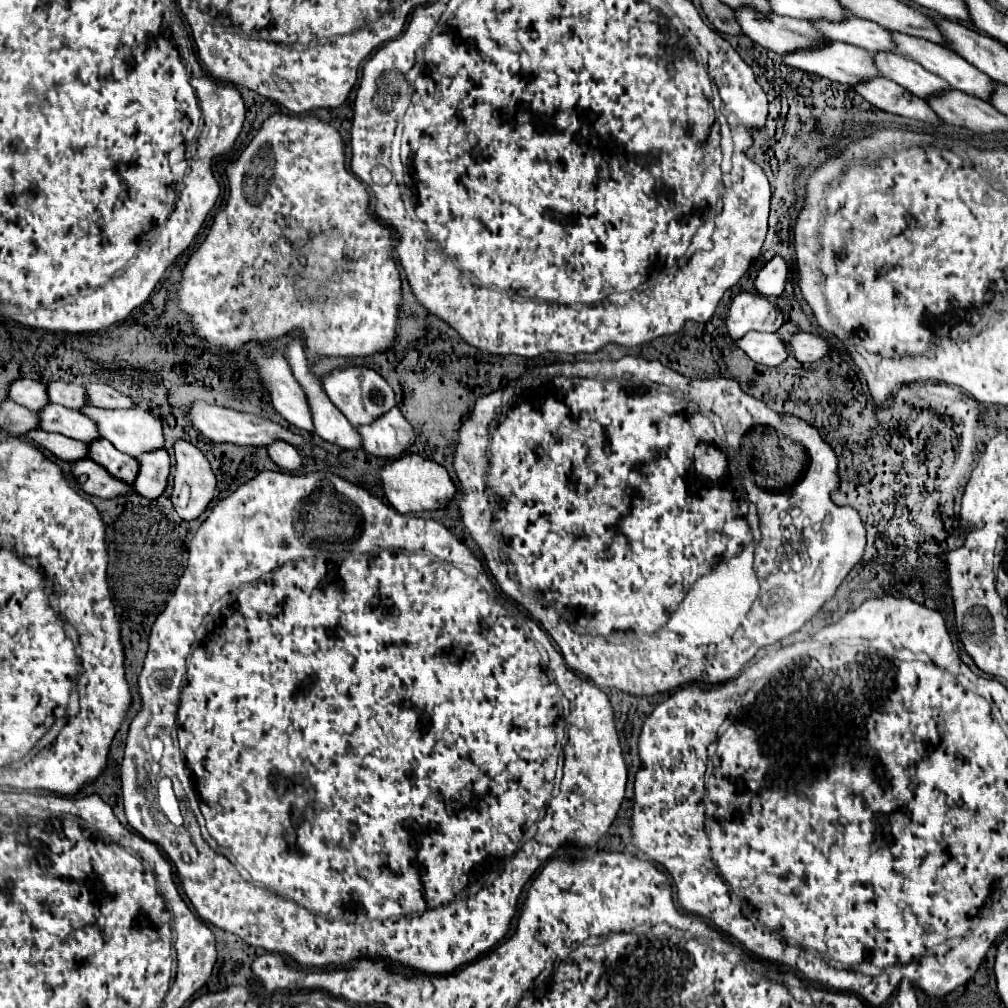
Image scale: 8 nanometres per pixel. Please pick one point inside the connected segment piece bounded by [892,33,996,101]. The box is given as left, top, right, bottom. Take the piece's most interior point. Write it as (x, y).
(960, 74)

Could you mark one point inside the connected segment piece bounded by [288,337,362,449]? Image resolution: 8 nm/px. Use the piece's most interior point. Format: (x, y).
(330, 424)

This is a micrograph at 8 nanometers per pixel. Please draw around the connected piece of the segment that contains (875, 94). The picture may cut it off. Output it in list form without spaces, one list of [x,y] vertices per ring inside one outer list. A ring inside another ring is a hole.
[[[876,77],[868,83],[856,85],[854,91],[860,93],[866,101],[870,101],[874,107],[882,111],[896,113],[896,115],[916,119],[916,121],[924,121],[934,127],[942,123],[940,117],[932,111],[932,107],[924,99],[908,93],[908,89],[900,87],[898,83],[892,83],[890,79]]]

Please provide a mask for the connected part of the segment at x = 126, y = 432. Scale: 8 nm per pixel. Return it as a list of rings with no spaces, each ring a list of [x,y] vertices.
[[[84,407],[82,409],[84,415],[88,415],[90,419],[96,421],[100,435],[104,439],[108,439],[118,451],[128,453],[132,457],[140,457],[142,453],[148,453],[150,449],[164,449],[164,433],[162,433],[162,421],[156,419],[152,413],[136,407],[136,409],[118,409],[118,411],[110,411],[110,409],[100,409],[100,407]]]

